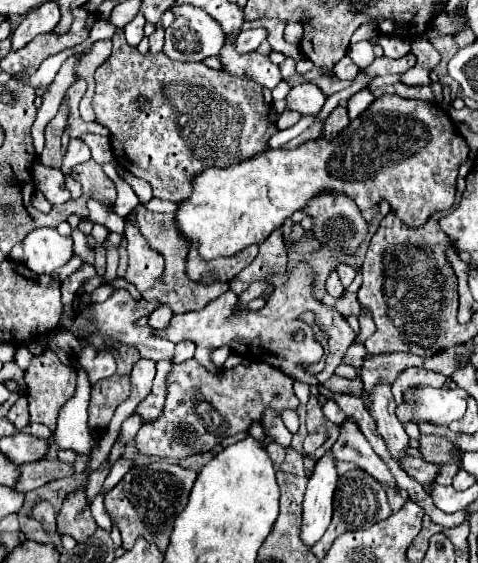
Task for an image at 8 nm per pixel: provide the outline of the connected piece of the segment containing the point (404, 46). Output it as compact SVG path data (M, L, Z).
M381 35L378 37L378 44L381 44L385 56L392 59L399 59L410 52L411 40L406 38L405 41L405 38Z

